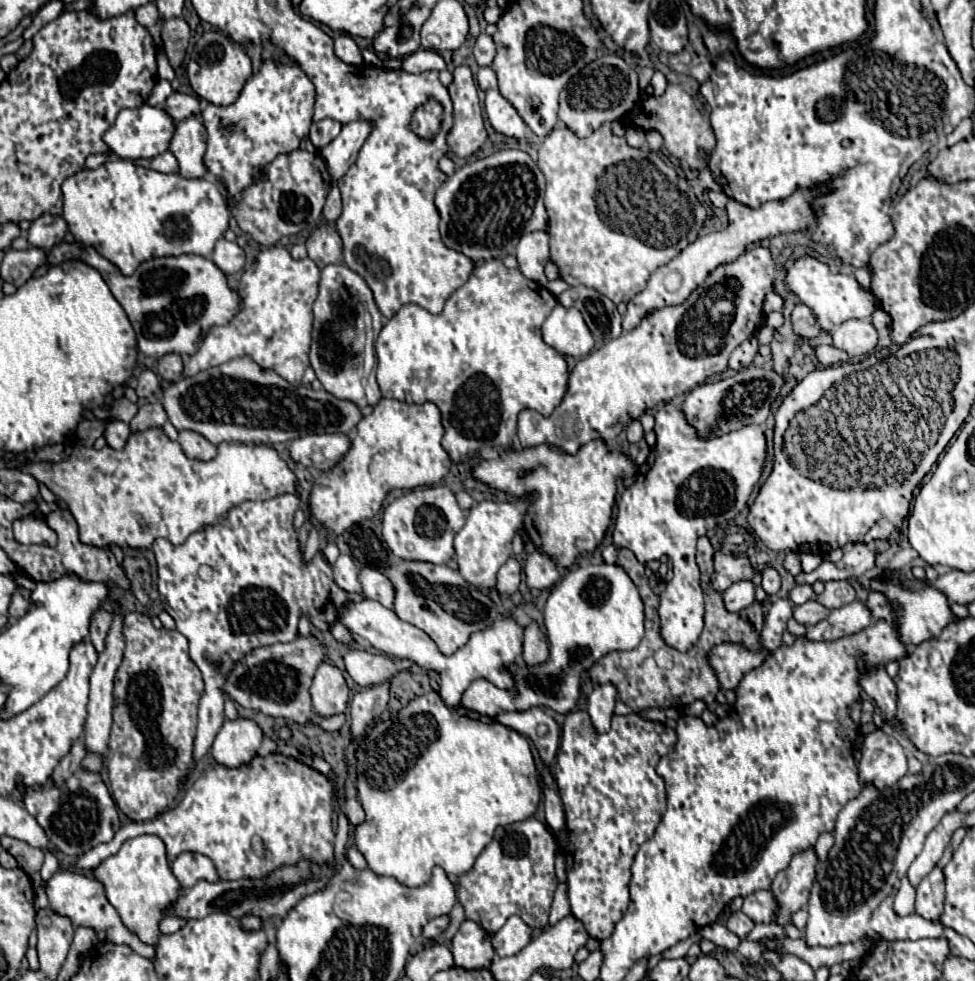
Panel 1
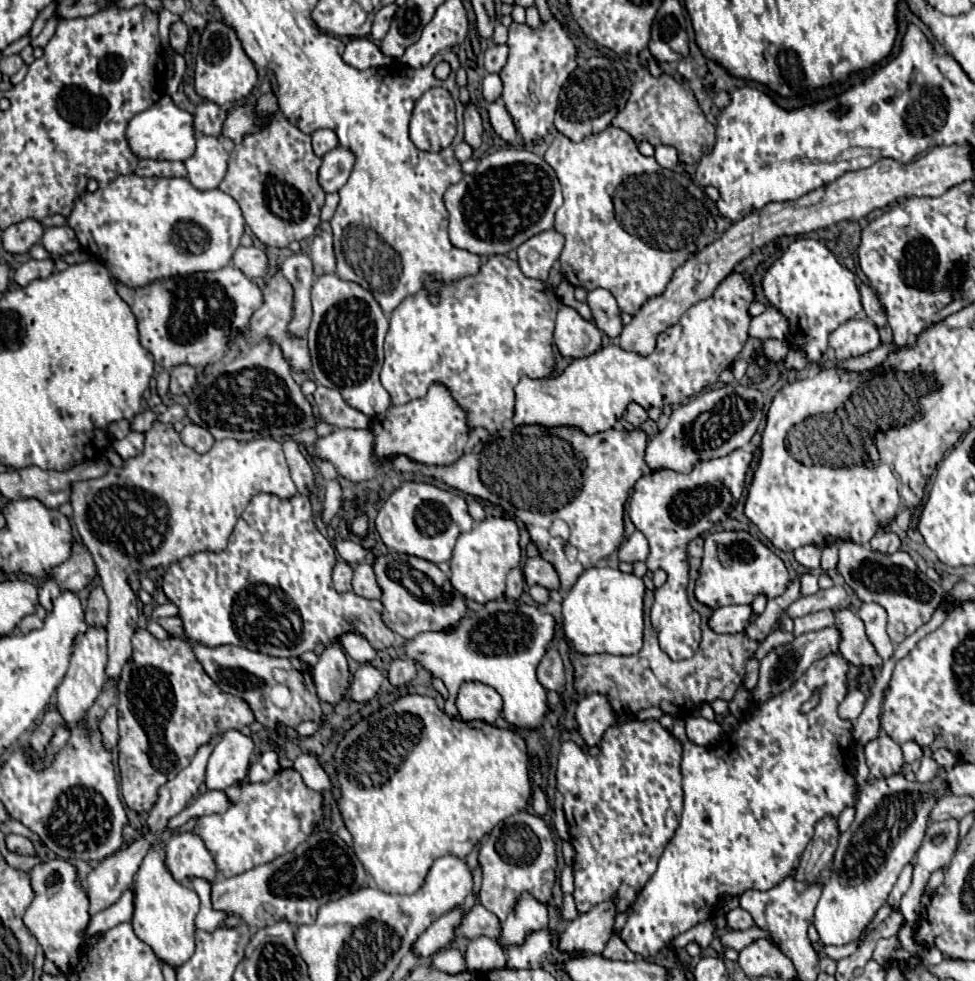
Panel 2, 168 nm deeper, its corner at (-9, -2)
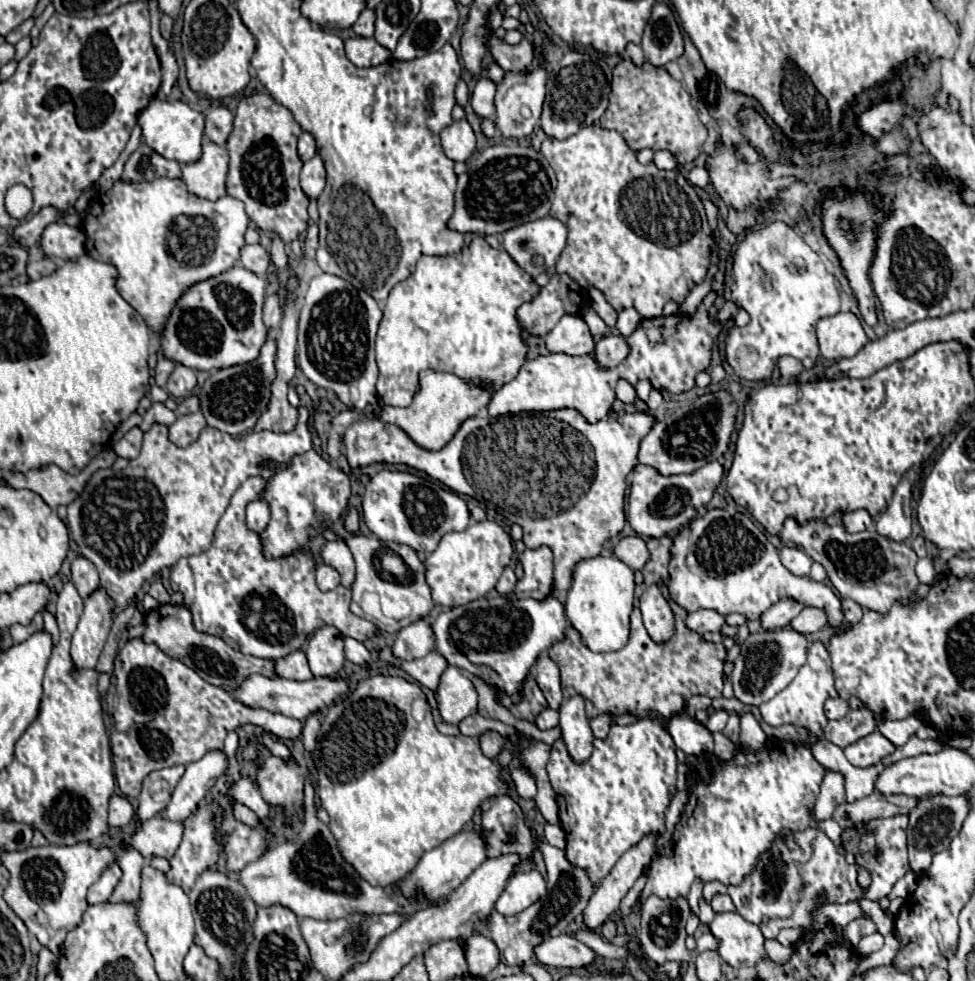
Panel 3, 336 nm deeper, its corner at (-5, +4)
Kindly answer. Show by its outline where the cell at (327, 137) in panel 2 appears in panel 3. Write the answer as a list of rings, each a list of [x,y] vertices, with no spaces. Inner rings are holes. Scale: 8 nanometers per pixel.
[[[302,132],[300,138],[298,138],[298,156],[300,156],[300,160],[306,162],[306,160],[310,160],[314,154],[316,154],[314,138],[312,138],[308,132]]]

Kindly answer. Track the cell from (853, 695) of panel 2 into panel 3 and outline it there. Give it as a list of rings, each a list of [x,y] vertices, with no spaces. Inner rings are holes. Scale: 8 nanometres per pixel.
[[[834,698],[834,700],[826,700],[824,704],[824,714],[828,720],[838,720],[848,712],[848,702],[842,698]]]

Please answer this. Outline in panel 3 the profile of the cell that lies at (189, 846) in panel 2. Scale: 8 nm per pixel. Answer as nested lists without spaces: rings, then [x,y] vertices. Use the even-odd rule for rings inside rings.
[[[154,816],[134,828],[130,844],[144,856],[162,856],[170,858],[176,852],[176,846],[182,838],[182,822],[168,822],[162,816]]]

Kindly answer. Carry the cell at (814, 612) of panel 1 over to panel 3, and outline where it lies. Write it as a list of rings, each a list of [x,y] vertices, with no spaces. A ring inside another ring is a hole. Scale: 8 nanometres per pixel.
[[[804,608],[792,622],[790,622],[790,626],[796,630],[796,632],[800,632],[800,634],[814,634],[814,632],[818,632],[820,628],[824,628],[826,626],[826,614],[824,614],[824,610],[820,610],[820,608]]]

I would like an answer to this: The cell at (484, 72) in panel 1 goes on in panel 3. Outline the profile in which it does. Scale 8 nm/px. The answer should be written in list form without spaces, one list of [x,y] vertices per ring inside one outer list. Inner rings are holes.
[[[480,78],[470,96],[470,104],[478,118],[494,116],[494,94],[496,94],[496,84],[490,78]]]

